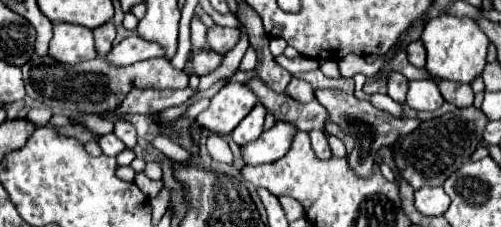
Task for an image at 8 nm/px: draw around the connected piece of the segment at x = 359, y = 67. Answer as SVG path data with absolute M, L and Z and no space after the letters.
M345 56L341 62L339 62L339 72L343 74L343 78L353 78L355 74L365 74L367 78L371 78L373 74L379 72L379 68L383 66L385 62L385 56L381 56L377 62L373 64L367 64L361 56Z

